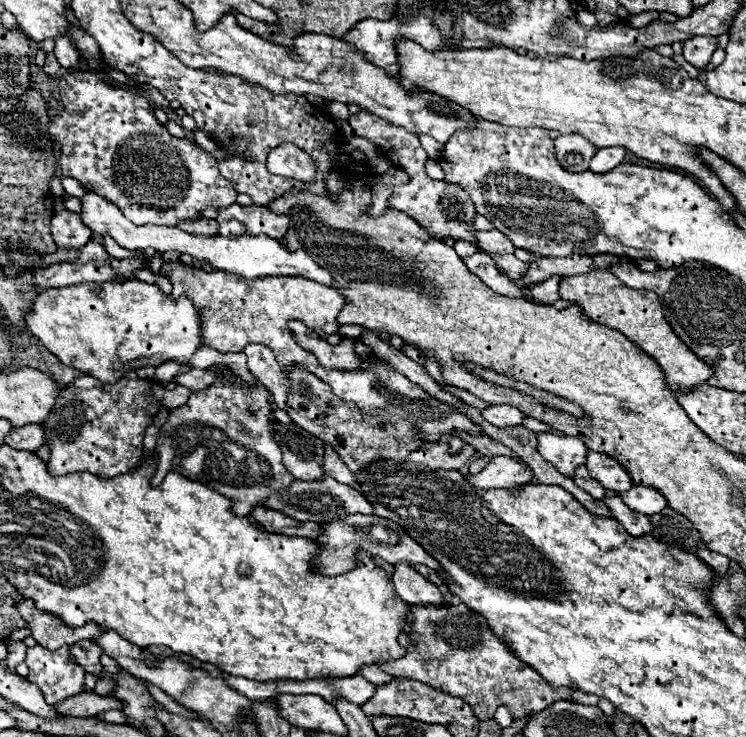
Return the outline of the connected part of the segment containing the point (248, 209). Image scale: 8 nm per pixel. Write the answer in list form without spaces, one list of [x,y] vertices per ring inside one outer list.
[[[231,204],[225,208],[217,210],[217,224],[219,224],[219,234],[225,238],[237,238],[241,234],[267,234],[275,240],[283,240],[291,216],[289,214],[275,214],[267,206],[239,206]]]

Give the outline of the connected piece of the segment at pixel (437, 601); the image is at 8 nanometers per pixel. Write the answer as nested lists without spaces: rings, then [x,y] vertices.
[[[397,564],[393,574],[395,592],[401,596],[403,602],[415,604],[415,606],[445,606],[445,598],[441,590],[429,582],[425,576],[415,572],[411,564]]]

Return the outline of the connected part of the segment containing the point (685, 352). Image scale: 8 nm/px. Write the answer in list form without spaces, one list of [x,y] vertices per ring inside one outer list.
[[[595,268],[587,274],[581,276],[567,276],[561,278],[559,284],[559,296],[563,300],[571,300],[585,308],[585,316],[591,322],[611,326],[613,330],[619,330],[623,336],[627,336],[635,346],[639,346],[645,354],[649,354],[665,374],[665,382],[669,384],[671,390],[685,390],[697,384],[703,384],[713,370],[701,362],[671,330],[663,316],[663,308],[657,296],[645,290],[633,290],[627,288],[625,284],[619,286],[619,278],[611,274],[611,270]]]

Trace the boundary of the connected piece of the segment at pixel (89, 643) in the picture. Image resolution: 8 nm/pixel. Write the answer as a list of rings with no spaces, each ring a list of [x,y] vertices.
[[[81,640],[77,644],[71,646],[71,656],[83,664],[83,668],[95,676],[99,676],[101,672],[101,664],[99,664],[99,658],[103,654],[103,648],[97,646],[93,640]]]

